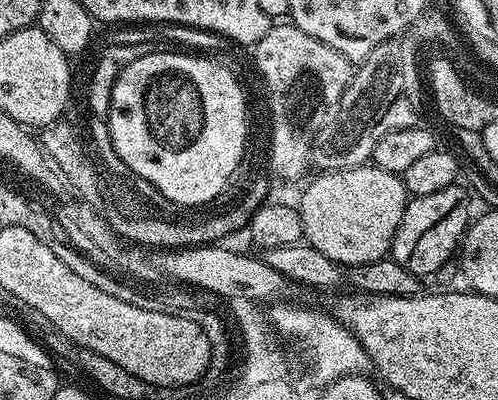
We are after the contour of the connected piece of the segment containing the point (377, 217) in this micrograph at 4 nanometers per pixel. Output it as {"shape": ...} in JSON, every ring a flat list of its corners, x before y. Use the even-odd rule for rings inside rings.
{"shape":[[368,164,352,170,329,170,307,186,297,209,308,246,317,248,340,267,360,266,388,257,391,241,401,224,409,195,398,174]]}

